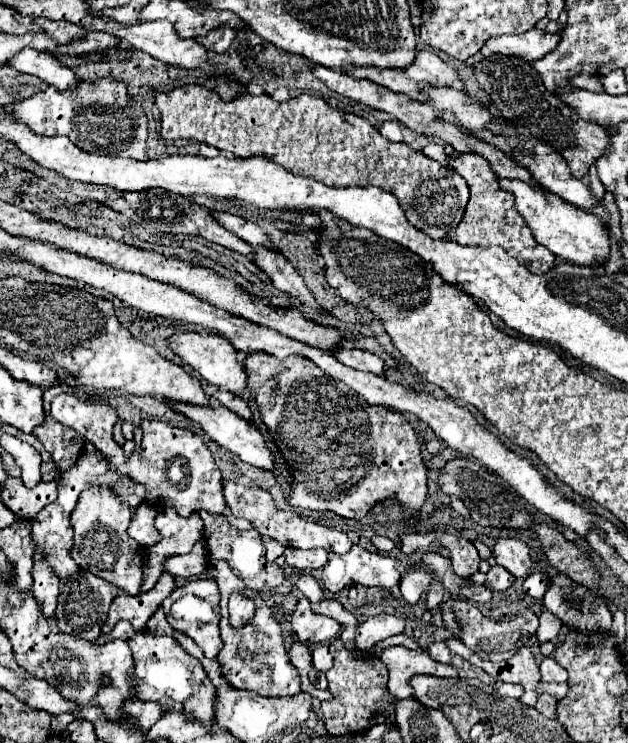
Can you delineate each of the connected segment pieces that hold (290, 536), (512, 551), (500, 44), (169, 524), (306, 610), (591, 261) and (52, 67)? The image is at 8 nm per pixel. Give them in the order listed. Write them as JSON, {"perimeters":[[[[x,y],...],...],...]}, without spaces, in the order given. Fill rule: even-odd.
{"perimeters":[[[[227,482],[223,486],[223,494],[225,494],[225,500],[227,500],[227,506],[231,510],[233,516],[237,518],[245,518],[247,522],[253,524],[255,530],[259,530],[259,534],[263,536],[271,536],[273,540],[281,542],[283,546],[289,546],[289,548],[299,548],[299,550],[309,550],[309,548],[327,548],[335,554],[345,554],[349,552],[349,548],[353,546],[353,542],[339,530],[335,528],[325,528],[321,524],[315,524],[315,522],[309,522],[309,520],[303,520],[295,510],[279,510],[275,506],[271,494],[263,488],[257,488],[257,486],[241,486],[241,484],[235,484],[235,482]]],[[[501,538],[493,546],[493,556],[499,566],[509,570],[517,578],[525,578],[531,568],[529,546],[517,538]]],[[[531,28],[529,32],[517,36],[493,36],[479,50],[483,60],[493,54],[499,56],[517,56],[527,62],[535,62],[551,52],[559,44],[559,34],[545,34],[539,28]]],[[[163,508],[155,518],[155,528],[161,534],[161,542],[147,550],[141,592],[147,592],[157,584],[159,576],[165,572],[163,562],[169,556],[189,554],[193,544],[203,538],[203,520],[197,512],[189,518],[181,518],[173,508]]],[[[301,598],[297,602],[295,612],[291,614],[291,630],[293,630],[293,636],[301,644],[313,646],[313,644],[321,644],[321,642],[331,642],[339,634],[341,626],[333,618],[313,614],[309,600]]],[[[503,176],[497,178],[499,178],[499,186],[515,196],[515,210],[523,216],[523,220],[531,228],[535,240],[543,244],[549,252],[553,252],[555,256],[567,262],[581,264],[581,266],[601,266],[607,260],[609,234],[597,216],[581,208],[575,208],[573,204],[563,202],[559,196],[553,196],[549,190],[541,186],[529,188],[529,184],[521,180],[509,180]]],[[[31,46],[23,48],[23,52],[19,52],[8,64],[17,72],[31,74],[41,78],[47,84],[53,84],[57,90],[67,90],[81,82],[69,68],[61,66],[53,54],[37,52]]]]}

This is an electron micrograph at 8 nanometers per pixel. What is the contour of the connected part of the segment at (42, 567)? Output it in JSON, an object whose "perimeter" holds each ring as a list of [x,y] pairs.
{"perimeter":[[[33,552],[33,596],[41,604],[41,610],[45,616],[55,614],[57,596],[59,596],[59,580],[53,576],[53,568],[41,560],[39,552]]]}

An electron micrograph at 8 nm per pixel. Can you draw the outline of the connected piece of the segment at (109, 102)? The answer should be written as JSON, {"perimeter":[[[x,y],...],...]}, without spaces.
{"perimeter":[[[101,78],[95,82],[81,82],[73,92],[57,92],[53,86],[47,86],[45,92],[39,92],[7,108],[13,112],[15,120],[25,122],[29,128],[33,128],[33,132],[47,136],[67,136],[77,148],[85,152],[147,160],[147,116],[143,108],[129,96],[125,82]]]}

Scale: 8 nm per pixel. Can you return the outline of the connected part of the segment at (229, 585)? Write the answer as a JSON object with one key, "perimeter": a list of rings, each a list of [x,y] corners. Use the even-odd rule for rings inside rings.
{"perimeter":[[[213,560],[209,564],[209,570],[221,590],[221,624],[219,624],[219,628],[221,628],[223,648],[217,654],[217,662],[221,666],[223,676],[229,680],[229,684],[233,688],[261,692],[261,696],[281,698],[281,696],[299,694],[301,678],[299,678],[297,668],[289,662],[289,656],[287,656],[287,650],[283,644],[283,636],[281,636],[281,624],[275,618],[273,610],[265,604],[265,600],[257,592],[247,590],[247,588],[241,590],[241,580],[231,572],[229,564],[225,564],[223,560]],[[231,592],[241,592],[241,594],[253,598],[257,604],[257,614],[255,614],[253,622],[243,626],[239,632],[229,628],[229,620],[227,620],[227,600],[229,600]]]}

